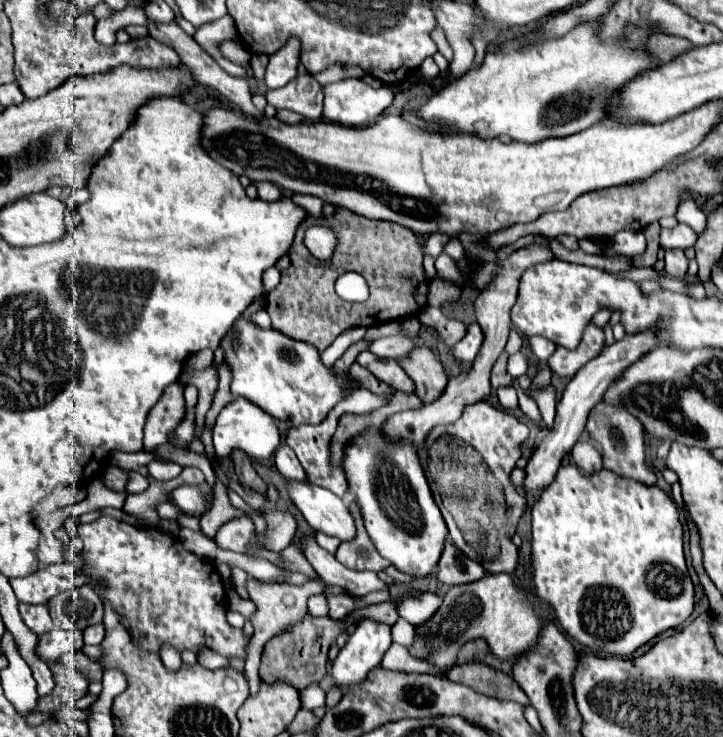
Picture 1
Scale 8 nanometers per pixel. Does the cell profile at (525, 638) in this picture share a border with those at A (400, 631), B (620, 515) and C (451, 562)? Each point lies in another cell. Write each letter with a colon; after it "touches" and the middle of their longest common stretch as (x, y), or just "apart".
A: touches (413, 637)
B: touches (546, 603)
C: touches (466, 582)

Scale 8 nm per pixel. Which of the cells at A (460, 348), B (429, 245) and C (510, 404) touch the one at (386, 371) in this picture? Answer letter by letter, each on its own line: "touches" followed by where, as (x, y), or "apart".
A: apart
B: apart
C: apart

